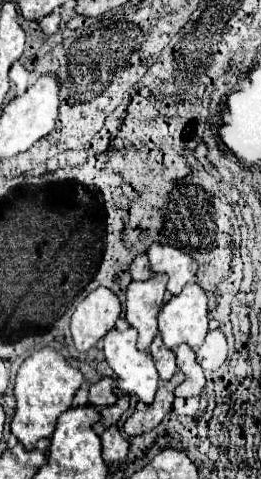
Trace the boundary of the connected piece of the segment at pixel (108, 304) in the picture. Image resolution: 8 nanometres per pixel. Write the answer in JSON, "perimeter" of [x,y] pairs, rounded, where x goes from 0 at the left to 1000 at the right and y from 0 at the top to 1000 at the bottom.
{"perimeter":[[[372,599],[349,608],[272,662],[272,699],[287,724],[303,733],[349,729],[418,687],[441,683],[456,658],[464,628],[425,603]]]}

